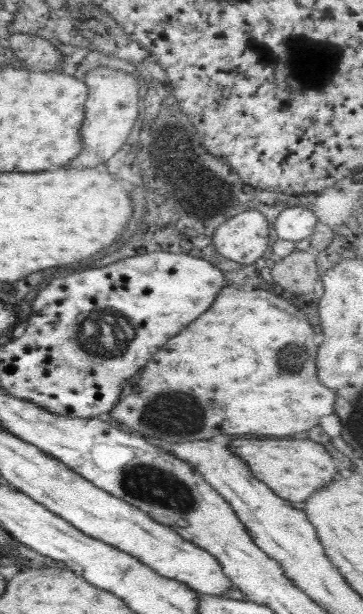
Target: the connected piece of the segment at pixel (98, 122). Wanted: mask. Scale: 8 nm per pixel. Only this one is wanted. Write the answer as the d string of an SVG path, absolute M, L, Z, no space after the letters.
M98 67L87 71L83 80L88 88L85 118L79 131L83 146L80 153L64 165L74 169L102 167L124 145L126 137L134 127L134 119L138 117L138 111L140 111L138 109L140 85L134 77L108 67Z

